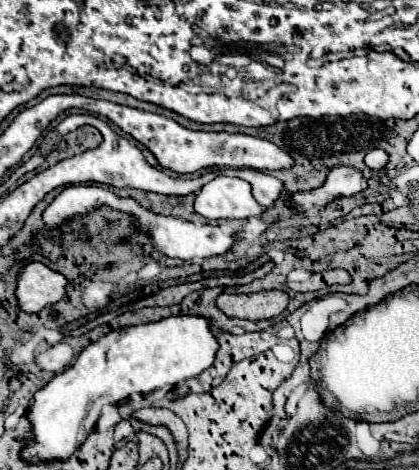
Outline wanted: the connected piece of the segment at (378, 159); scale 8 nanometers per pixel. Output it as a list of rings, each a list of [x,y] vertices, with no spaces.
[[[371,150],[369,154],[365,154],[363,162],[365,162],[365,166],[369,170],[379,172],[379,170],[383,170],[389,164],[389,154],[385,150]]]

